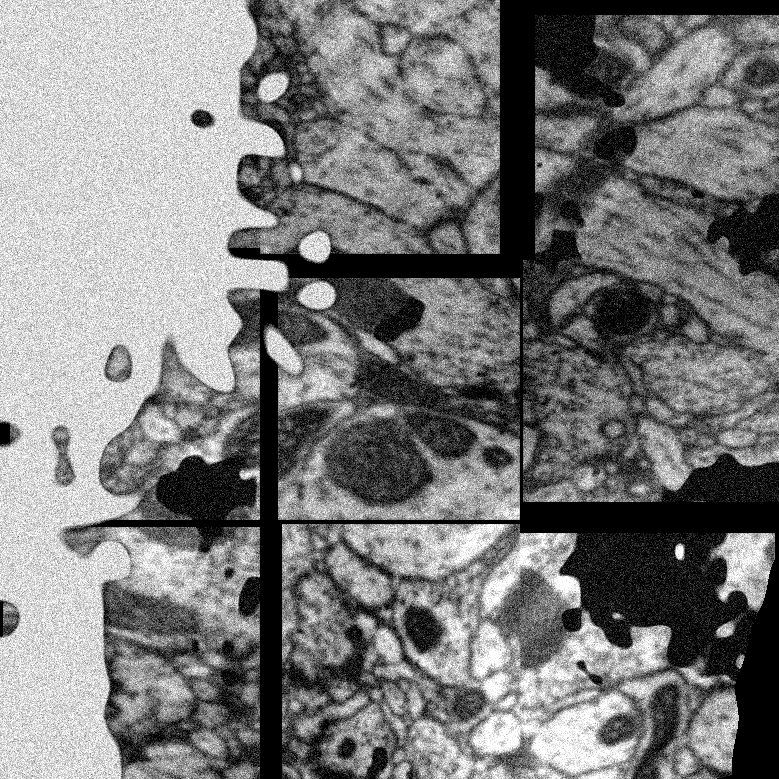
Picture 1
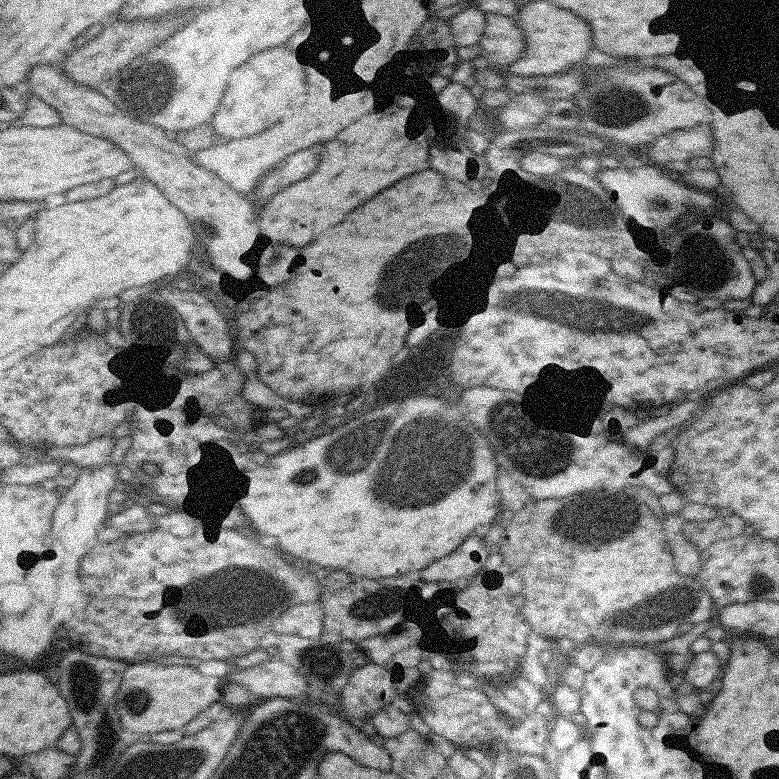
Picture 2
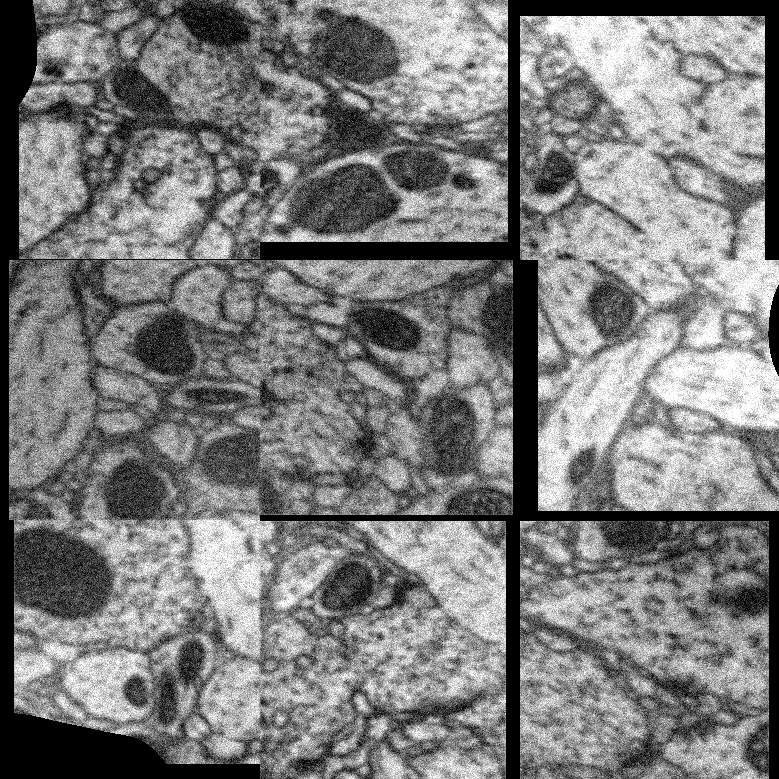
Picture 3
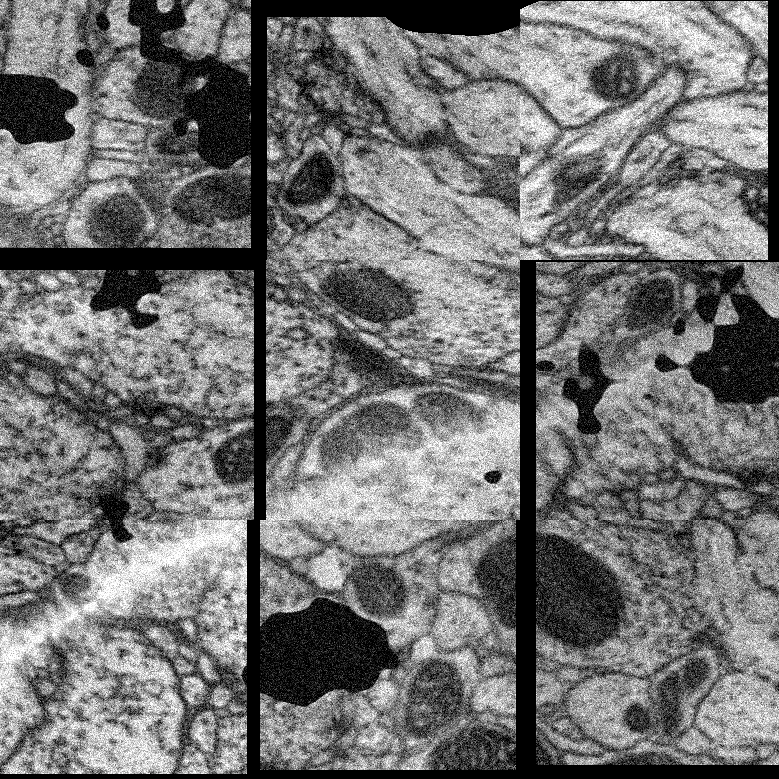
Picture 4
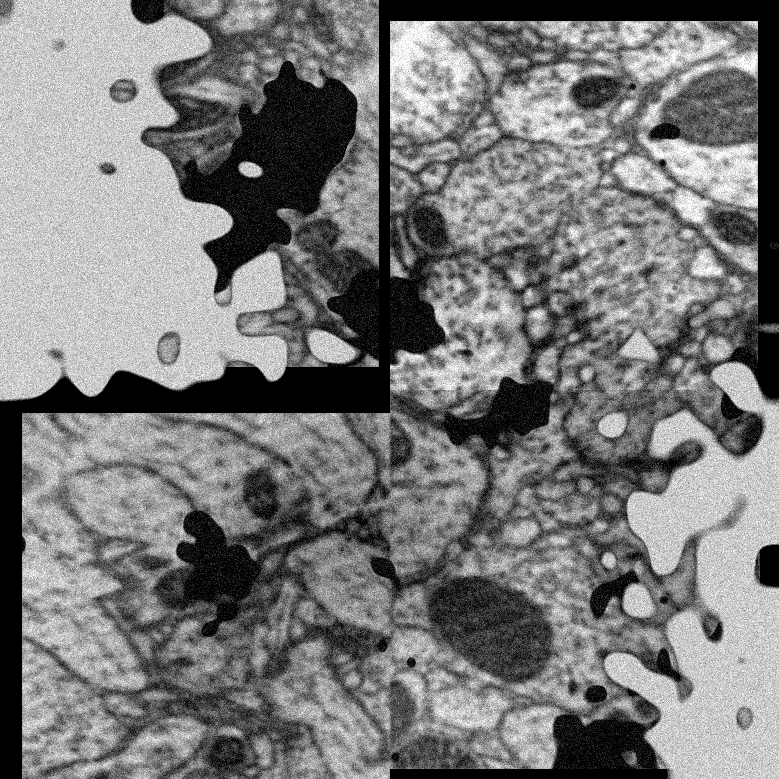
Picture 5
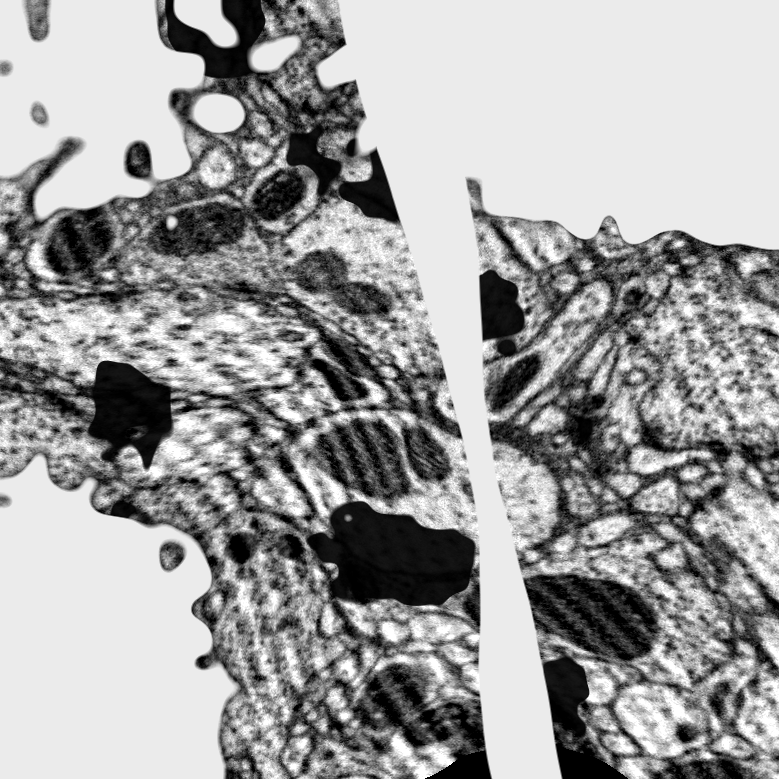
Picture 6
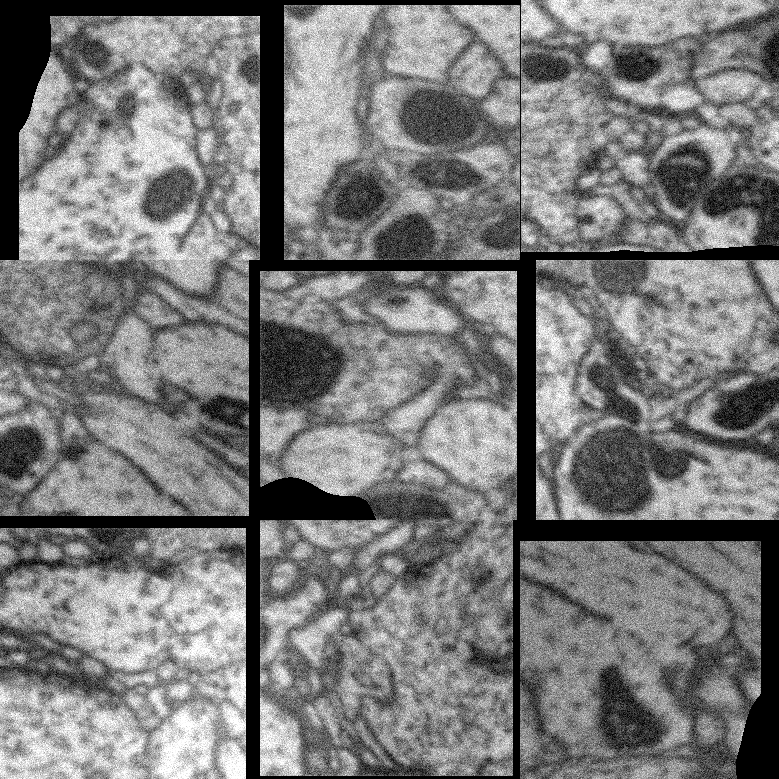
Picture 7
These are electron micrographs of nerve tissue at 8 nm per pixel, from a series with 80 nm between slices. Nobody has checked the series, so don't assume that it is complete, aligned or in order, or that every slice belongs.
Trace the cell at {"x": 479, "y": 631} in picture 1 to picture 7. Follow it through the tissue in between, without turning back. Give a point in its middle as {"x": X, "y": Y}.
{"x": 723, "y": 88}

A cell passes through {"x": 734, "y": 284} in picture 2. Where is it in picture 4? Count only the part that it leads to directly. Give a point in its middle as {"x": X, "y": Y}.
{"x": 108, "y": 221}

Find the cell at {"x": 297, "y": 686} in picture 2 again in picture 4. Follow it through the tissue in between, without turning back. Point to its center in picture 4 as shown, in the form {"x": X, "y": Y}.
{"x": 509, "y": 696}

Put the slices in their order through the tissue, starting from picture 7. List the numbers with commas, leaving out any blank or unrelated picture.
7, 6, 5, 4, 3, 2, 1

